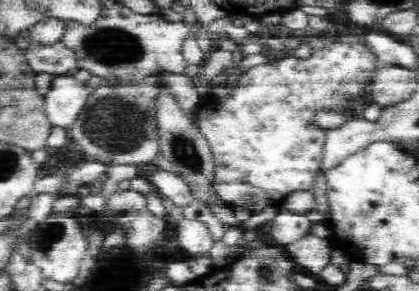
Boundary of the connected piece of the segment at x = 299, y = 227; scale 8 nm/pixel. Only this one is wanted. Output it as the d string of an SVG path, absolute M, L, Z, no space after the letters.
M281 210L278 214L269 221L271 227L271 237L273 243L293 243L302 237L310 234L311 225L306 214L295 213L295 211Z

